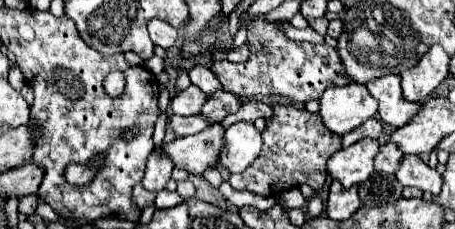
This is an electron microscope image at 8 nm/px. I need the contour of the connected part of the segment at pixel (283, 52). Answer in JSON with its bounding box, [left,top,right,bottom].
[212,16,348,104]

